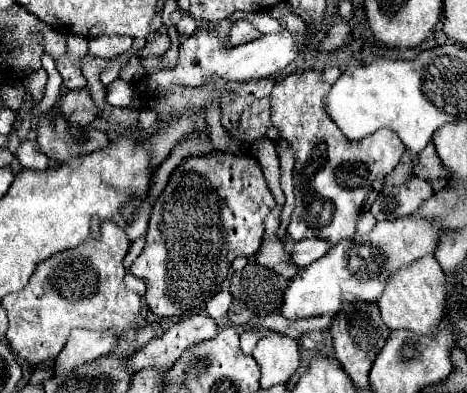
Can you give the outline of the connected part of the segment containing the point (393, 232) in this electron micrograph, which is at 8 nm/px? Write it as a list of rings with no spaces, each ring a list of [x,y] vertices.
[[[413,217],[379,221],[371,233],[357,233],[353,239],[343,241],[331,251],[327,251],[323,259],[301,269],[285,289],[281,313],[287,319],[301,319],[339,313],[345,303],[377,301],[377,297],[383,293],[389,275],[423,255],[433,255],[439,231],[439,225],[433,225],[429,221],[417,221]]]

